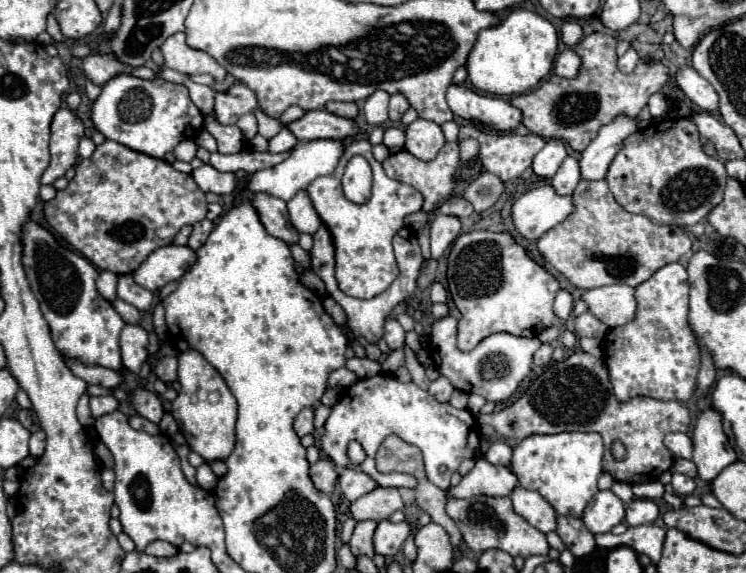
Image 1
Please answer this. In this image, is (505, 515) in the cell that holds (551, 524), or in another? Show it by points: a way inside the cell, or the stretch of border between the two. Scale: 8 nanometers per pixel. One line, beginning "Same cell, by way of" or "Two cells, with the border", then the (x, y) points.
Two cells, with the border (510, 497), (515, 512), (525, 518), (533, 528), (537, 528), (537, 530), (544, 532), (546, 535)

